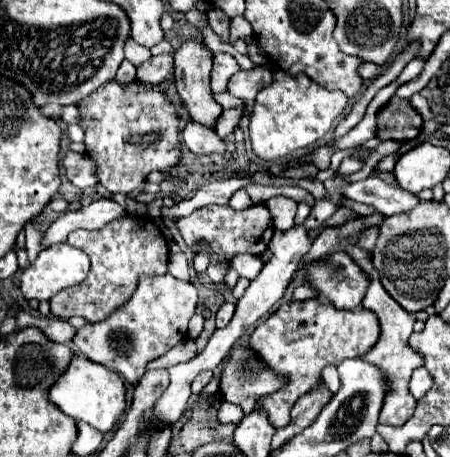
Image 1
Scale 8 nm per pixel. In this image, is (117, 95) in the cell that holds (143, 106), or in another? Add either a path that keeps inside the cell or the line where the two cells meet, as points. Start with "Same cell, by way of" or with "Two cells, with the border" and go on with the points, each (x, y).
Same cell, by way of (133, 99)

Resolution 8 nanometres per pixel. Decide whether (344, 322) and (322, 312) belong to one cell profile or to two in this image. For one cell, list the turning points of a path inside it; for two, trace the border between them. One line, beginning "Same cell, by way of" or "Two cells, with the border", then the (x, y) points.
Same cell, by way of (333, 319)

